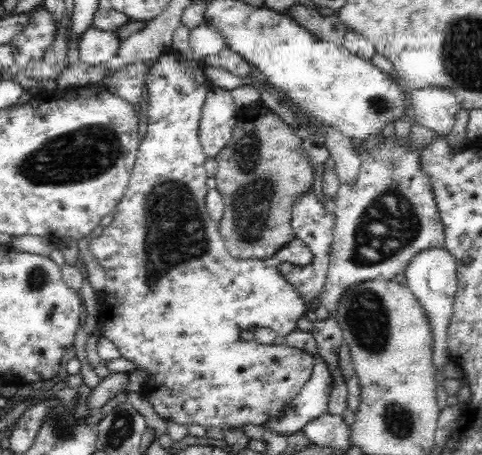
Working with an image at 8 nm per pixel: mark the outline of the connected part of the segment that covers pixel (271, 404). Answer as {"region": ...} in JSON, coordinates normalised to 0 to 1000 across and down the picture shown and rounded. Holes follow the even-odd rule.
{"region":[[[351,110],[324,121],[315,132],[315,143],[303,160],[301,200],[303,218],[309,224],[305,253],[309,268],[303,299],[284,332],[280,360],[272,374],[268,404],[255,424],[247,448],[232,462],[237,481],[222,495],[214,510],[197,523],[185,525],[185,549],[199,565],[203,582],[212,587],[218,604],[216,651],[212,653],[203,734],[224,745],[241,758],[251,785],[274,796],[282,813],[299,813],[307,822],[303,840],[303,870],[315,886],[320,903],[344,927],[365,930],[365,934],[388,938],[394,932],[415,934],[415,938],[459,938],[490,941],[502,945],[508,934],[548,934],[566,919],[575,919],[587,899],[604,888],[604,881],[618,868],[627,848],[635,844],[649,820],[649,804],[656,789],[631,769],[606,765],[598,758],[544,758],[531,749],[502,749],[498,734],[508,723],[556,719],[575,736],[589,736],[593,743],[602,732],[616,725],[616,708],[635,695],[633,666],[622,646],[602,629],[598,618],[585,611],[577,598],[581,578],[606,578],[606,582],[631,585],[647,574],[643,545],[610,523],[585,541],[560,569],[544,571],[496,571],[477,560],[467,541],[467,530],[454,510],[454,495],[444,486],[425,453],[425,433],[434,415],[427,409],[429,382],[423,371],[423,354],[429,343],[413,312],[411,284],[417,257],[417,240],[427,222],[427,213],[438,198],[440,182],[423,163],[423,141],[398,123],[378,123],[371,116]],[[386,877],[407,877],[415,881],[415,901],[405,912],[390,912],[378,901],[378,886]]]}

